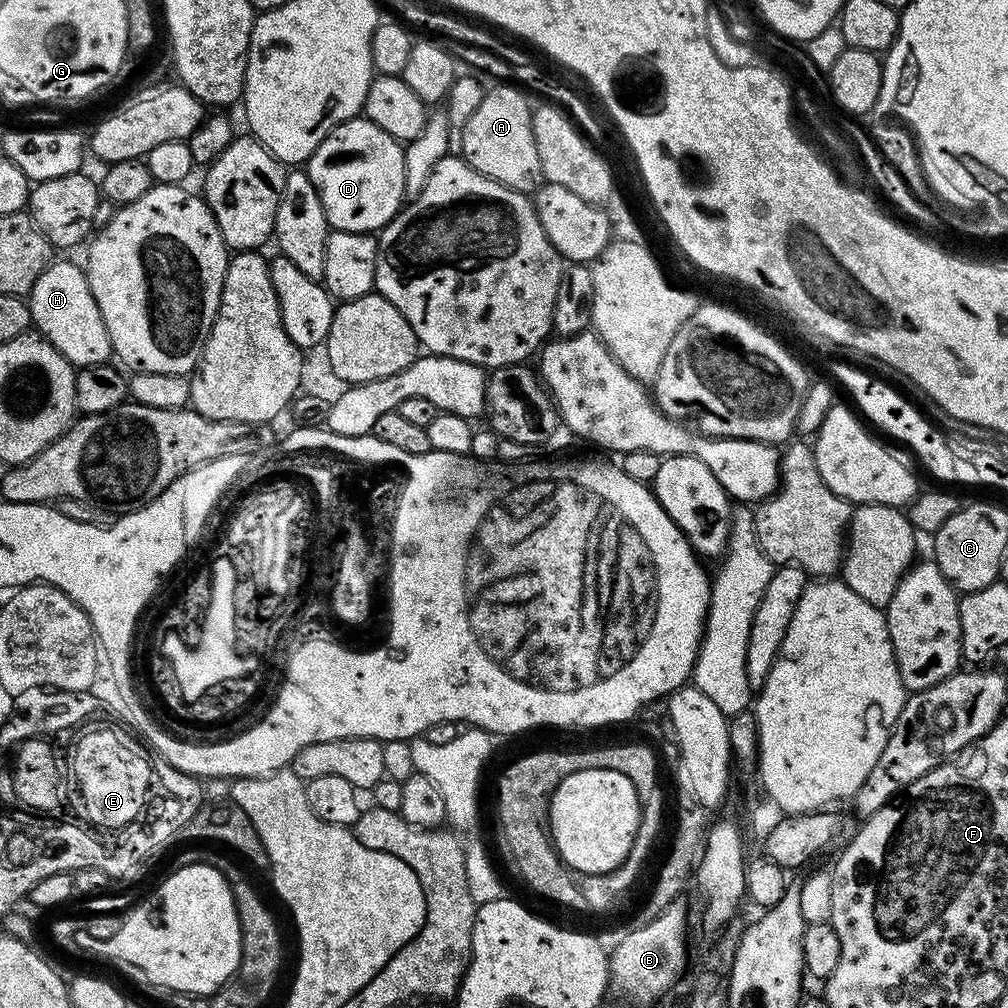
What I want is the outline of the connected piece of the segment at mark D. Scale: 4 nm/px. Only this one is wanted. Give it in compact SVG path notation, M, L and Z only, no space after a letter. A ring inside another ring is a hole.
M366 118L348 120L321 142L314 154L306 162L306 171L310 182L318 189L318 198L326 210L329 229L338 232L379 233L400 211L405 203L404 195L404 149L405 145L396 140L386 130L374 126Z

